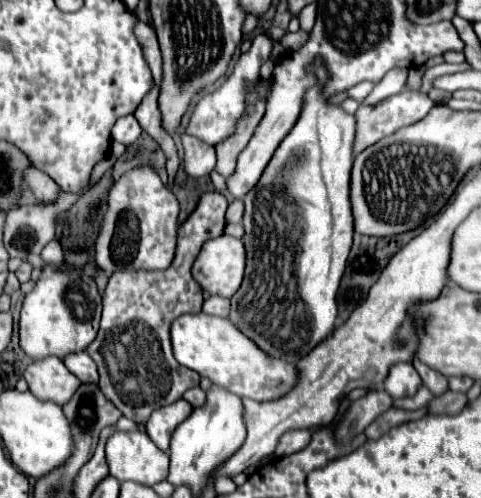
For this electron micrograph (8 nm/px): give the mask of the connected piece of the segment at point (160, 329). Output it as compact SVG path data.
M205 192L199 198L197 208L189 214L189 218L179 224L179 236L177 236L177 248L171 268L165 268L163 272L115 272L109 278L109 284L103 294L103 318L97 338L87 346L87 354L95 360L99 368L99 388L107 396L107 400L115 402L115 408L121 410L123 416L131 418L133 422L145 426L151 412L163 404L171 404L183 396L187 388L199 386L199 374L181 366L173 358L171 350L171 324L183 316L183 314L199 314L203 306L203 290L191 276L191 266L201 250L201 246L219 234L223 234L225 228L225 210L229 202L225 194L221 192Z

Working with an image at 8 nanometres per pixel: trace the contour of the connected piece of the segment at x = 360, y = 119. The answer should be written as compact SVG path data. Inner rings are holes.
M403 90L383 102L379 102L377 106L367 106L367 104L361 104L355 112L355 154L363 152L365 148L373 146L375 142L379 142L383 136L389 136L393 134L395 130L403 128L403 126L409 126L409 124L415 124L419 118L423 118L431 108L435 106L435 102L423 94L423 92L411 92L411 90Z

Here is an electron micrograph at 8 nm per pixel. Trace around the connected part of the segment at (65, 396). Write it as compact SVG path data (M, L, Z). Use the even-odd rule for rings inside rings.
M55 356L31 362L23 376L37 400L51 400L59 406L67 404L67 400L75 394L75 388L81 384L79 378L71 376L65 364Z

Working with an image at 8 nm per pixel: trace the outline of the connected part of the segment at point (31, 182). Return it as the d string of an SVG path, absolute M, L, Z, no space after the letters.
M33 164L27 170L27 188L41 204L53 204L61 194L61 188L55 184L55 180L47 178L47 174L39 172Z

